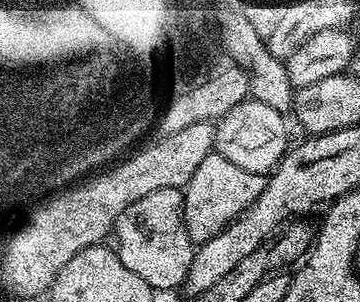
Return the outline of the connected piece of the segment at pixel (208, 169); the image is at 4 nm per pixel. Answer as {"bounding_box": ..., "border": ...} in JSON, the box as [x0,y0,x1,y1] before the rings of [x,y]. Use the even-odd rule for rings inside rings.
{"bounding_box":[185,154,266,245],"border":[[[211,154],[199,162],[199,170],[191,174],[191,182],[186,184],[185,194],[185,229],[194,245],[215,238],[231,221],[236,220],[263,190],[266,177],[260,172],[248,172],[235,162],[227,162],[227,158]]]}

